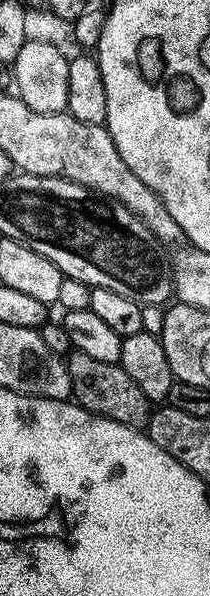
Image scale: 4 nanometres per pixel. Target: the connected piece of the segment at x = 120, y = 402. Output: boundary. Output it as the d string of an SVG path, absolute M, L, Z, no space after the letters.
M71 349L65 360L71 392L81 408L98 417L113 419L113 423L121 423L125 427L142 430L146 426L153 412L153 402L141 391L141 387L137 387L137 383L133 383L133 379L129 379L129 374L123 368L118 364L100 363L80 349Z

